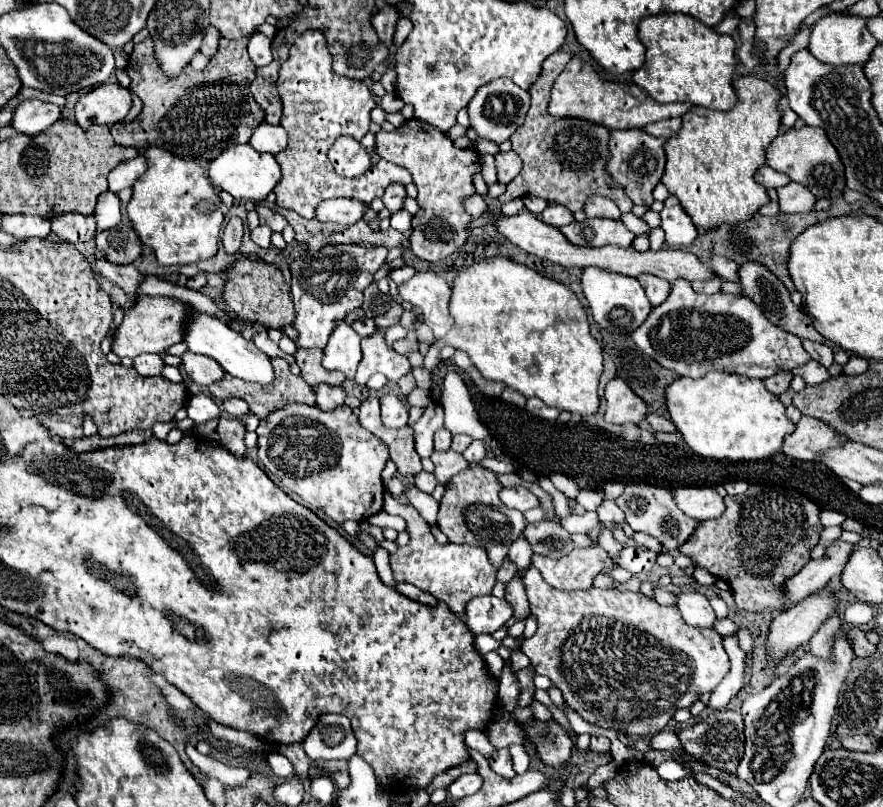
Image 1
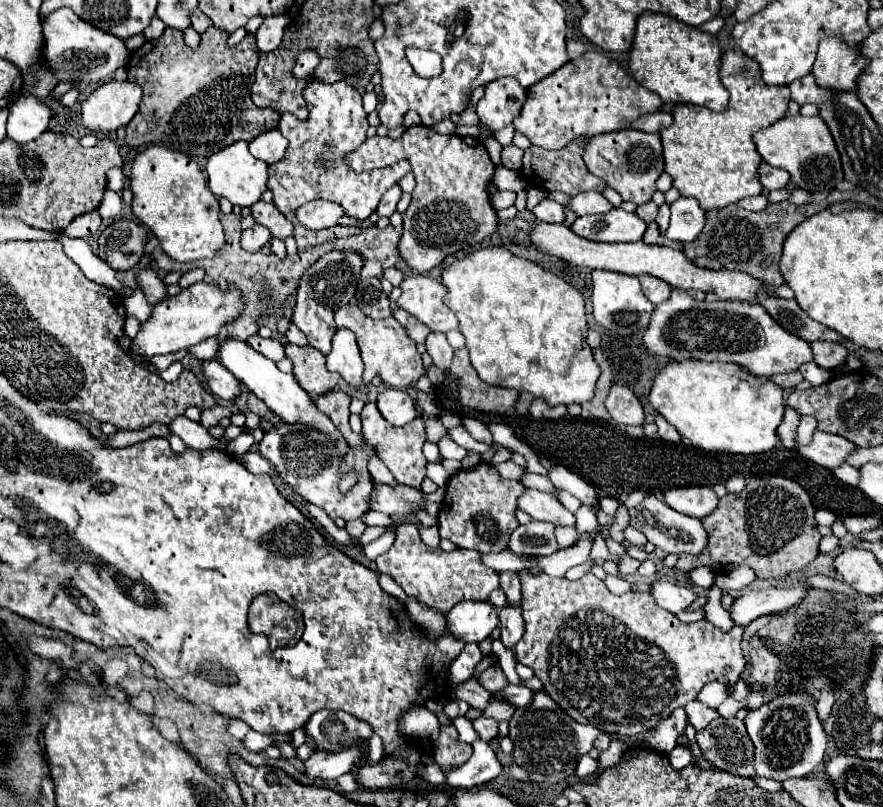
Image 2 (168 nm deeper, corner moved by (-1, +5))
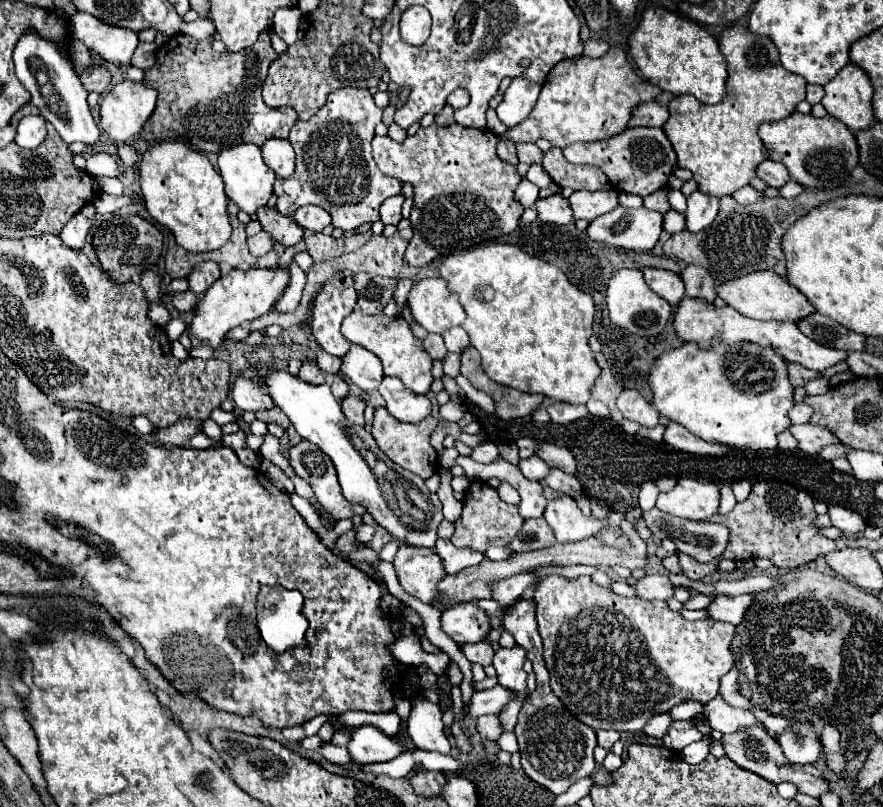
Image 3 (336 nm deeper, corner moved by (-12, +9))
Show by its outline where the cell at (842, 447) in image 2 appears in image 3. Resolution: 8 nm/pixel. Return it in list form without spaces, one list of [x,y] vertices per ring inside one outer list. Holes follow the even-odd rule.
[[[810,423],[790,425],[788,431],[796,437],[798,449],[804,453],[810,453],[810,455],[816,455],[824,445],[832,445],[838,441],[828,429],[818,427],[818,425],[810,425]]]

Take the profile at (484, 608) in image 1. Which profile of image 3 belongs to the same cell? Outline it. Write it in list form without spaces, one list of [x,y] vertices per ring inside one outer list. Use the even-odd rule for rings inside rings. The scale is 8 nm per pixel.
[[[458,603],[450,609],[444,609],[440,627],[458,645],[484,641],[490,631],[488,615],[480,607],[476,607],[476,603]]]

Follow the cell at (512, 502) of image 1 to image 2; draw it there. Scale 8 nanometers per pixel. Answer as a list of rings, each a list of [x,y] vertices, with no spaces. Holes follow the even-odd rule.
[[[525,489],[525,493],[517,499],[517,507],[537,521],[550,522],[555,526],[560,525],[561,515],[566,513],[566,524],[575,525],[575,516],[555,496],[537,489]]]

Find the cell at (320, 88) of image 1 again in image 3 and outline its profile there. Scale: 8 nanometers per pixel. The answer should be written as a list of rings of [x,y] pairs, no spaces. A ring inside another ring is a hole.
[[[346,87],[330,93],[326,105],[312,119],[298,121],[290,131],[288,141],[296,153],[296,173],[290,179],[276,179],[276,209],[282,215],[294,215],[302,205],[316,205],[328,211],[332,225],[342,231],[378,221],[378,207],[402,189],[402,183],[386,177],[372,159],[370,141],[380,121],[382,109],[376,107],[370,91]]]

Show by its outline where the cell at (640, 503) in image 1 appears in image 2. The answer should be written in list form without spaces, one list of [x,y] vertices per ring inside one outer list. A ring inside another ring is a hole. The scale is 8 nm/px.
[[[649,495],[637,507],[629,509],[629,517],[631,517],[631,527],[643,531],[647,535],[647,539],[655,547],[663,549],[665,553],[693,553],[693,555],[697,555],[707,545],[707,533],[701,525],[701,519],[677,513],[675,509],[665,505],[665,501],[661,501],[661,497],[657,497],[657,495]]]

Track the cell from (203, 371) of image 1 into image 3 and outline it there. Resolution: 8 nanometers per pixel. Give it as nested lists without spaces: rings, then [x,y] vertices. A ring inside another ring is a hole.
[[[238,377],[236,383],[232,385],[232,399],[240,411],[254,411],[256,413],[256,411],[264,411],[264,409],[274,407],[272,397],[246,377]]]

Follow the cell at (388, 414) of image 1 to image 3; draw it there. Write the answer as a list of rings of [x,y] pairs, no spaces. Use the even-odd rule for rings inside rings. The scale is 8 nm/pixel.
[[[384,377],[378,391],[386,401],[388,413],[402,423],[418,423],[430,415],[430,399],[426,395],[412,393],[396,381],[396,377]]]

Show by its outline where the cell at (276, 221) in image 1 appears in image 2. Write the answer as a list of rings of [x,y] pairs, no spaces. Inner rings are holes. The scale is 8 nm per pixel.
[[[257,201],[251,205],[251,213],[255,217],[255,223],[265,225],[273,237],[285,239],[293,233],[293,225],[291,221],[273,205],[273,203],[265,203],[265,201]]]

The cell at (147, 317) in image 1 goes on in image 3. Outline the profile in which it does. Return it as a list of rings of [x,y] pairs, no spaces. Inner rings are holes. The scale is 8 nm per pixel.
[[[250,267],[250,269],[232,269],[228,275],[222,275],[202,297],[194,311],[190,333],[198,337],[200,341],[210,341],[214,345],[220,345],[224,341],[224,335],[252,319],[258,319],[260,315],[268,313],[276,301],[284,295],[290,281],[288,269],[266,269],[266,267]]]

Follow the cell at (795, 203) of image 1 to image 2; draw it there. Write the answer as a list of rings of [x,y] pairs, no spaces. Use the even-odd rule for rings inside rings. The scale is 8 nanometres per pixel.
[[[787,183],[783,189],[775,189],[775,191],[771,191],[771,193],[769,193],[769,201],[771,201],[771,203],[787,201],[787,199],[789,199],[789,195],[791,195],[791,189],[793,189],[793,187],[797,187],[797,185]]]

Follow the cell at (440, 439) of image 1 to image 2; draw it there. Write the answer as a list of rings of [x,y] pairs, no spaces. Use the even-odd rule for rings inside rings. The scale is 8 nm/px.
[[[443,435],[437,445],[439,445],[439,451],[441,451],[443,459],[457,459],[457,461],[461,461],[467,455],[467,449],[459,447],[449,435]]]

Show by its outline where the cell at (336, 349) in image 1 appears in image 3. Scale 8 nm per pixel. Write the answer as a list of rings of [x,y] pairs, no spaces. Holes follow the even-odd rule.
[[[352,345],[350,353],[342,357],[340,373],[348,377],[354,385],[358,385],[362,391],[368,391],[368,393],[376,391],[384,377],[380,359],[360,345]]]

